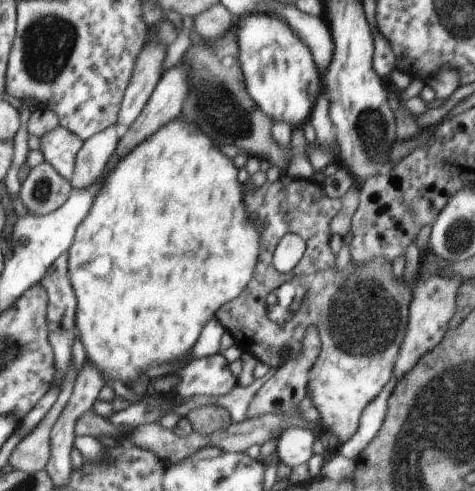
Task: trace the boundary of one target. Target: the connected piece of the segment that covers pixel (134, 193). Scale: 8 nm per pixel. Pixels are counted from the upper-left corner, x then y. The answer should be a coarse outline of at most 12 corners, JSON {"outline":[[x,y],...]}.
{"outline":[[176,118],[69,250],[85,358],[186,354],[250,280],[232,160]]}

